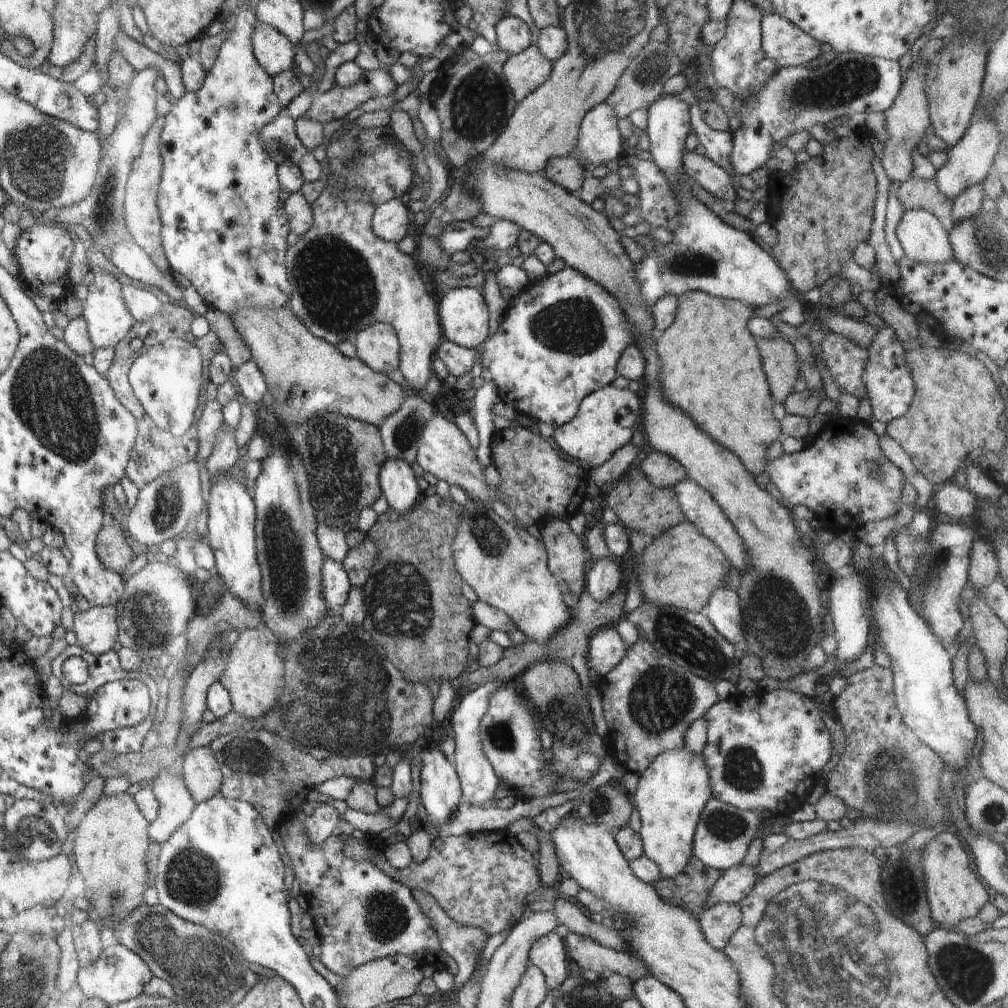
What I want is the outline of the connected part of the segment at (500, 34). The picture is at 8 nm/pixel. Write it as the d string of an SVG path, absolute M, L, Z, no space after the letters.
M507 15L494 28L497 44L509 55L519 54L532 44L530 28L520 18Z

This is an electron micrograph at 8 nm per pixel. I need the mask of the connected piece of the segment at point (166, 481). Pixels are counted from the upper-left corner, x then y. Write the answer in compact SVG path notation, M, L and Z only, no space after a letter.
M188 462L188 464L171 467L140 490L134 508L126 511L125 516L122 517L125 532L135 541L155 551L160 542L177 538L190 524L195 524L204 502L200 466Z

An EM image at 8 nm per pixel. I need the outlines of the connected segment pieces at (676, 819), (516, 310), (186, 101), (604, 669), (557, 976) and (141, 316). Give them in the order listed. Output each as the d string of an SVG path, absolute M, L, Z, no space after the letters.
M684 749L658 754L646 771L640 774L638 788L632 796L632 803L642 820L638 834L643 855L658 866L662 879L678 878L693 855L698 818L712 797L703 755Z
M562 268L556 274L548 274L530 283L513 296L507 307L498 332L491 334L480 348L480 362L486 370L486 376L498 388L498 396L502 401L510 404L516 413L526 414L554 429L574 419L584 398L613 384L622 352L631 344L638 346L638 336L634 334L632 324L622 310L622 302L604 286L574 268Z
M240 7L235 12L235 15L236 26L234 26L227 40L222 44L214 67L210 72L206 72L202 87L198 91L188 91L183 98L173 101L172 110L165 117L165 127L164 132L161 134L160 147L161 155L164 156L164 172L161 174L161 182L157 191L157 206L162 222L160 240L162 240L162 246L169 266L172 266L178 274L182 274L194 286L194 289L200 294L208 309L218 309L228 314L234 314L238 310L248 310L252 307L280 309L287 305L291 298L291 287L284 256L289 248L287 242L290 232L288 218L285 206L280 200L281 187L277 176L277 165L264 151L260 142L262 128L265 128L266 124L275 120L283 110L278 104L276 94L273 92L273 78L259 66L254 56L252 44L253 28L258 23L255 14Z
M616 624L604 626L596 632L589 645L589 667L599 676L604 676L626 655L628 644L623 641Z
M554 931L544 934L532 944L529 962L544 974L548 992L558 990L568 977L566 955L565 943Z
M126 280L122 283L121 292L126 308L135 321L146 322L161 308L162 303L150 290L131 286Z

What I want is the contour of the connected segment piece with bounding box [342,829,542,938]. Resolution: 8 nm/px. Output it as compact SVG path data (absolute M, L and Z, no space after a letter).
M510 829L461 836L451 836L442 830L431 830L431 838L428 859L420 864L411 863L405 870L393 869L384 853L373 849L367 841L357 841L350 836L345 838L346 842L342 849L344 855L355 862L369 861L376 864L382 872L399 881L408 890L420 890L424 894L430 894L438 902L438 906L448 914L448 918L454 920L458 926L477 927L484 930L488 938L512 928L524 914L531 901L531 894L542 889L535 855L524 850Z

